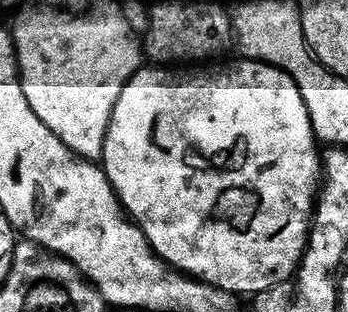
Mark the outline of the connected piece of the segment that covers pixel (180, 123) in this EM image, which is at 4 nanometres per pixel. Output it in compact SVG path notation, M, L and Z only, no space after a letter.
M238 58L220 71L215 65L211 65L208 66L211 67L208 71L192 70L195 71L192 75L167 75L168 68L163 65L136 67L113 105L103 142L101 166L119 202L123 204L124 212L142 229L143 235L160 259L176 271L202 279L204 283L212 283L223 291L254 293L288 282L296 274L299 259L307 247L307 234L311 230L317 192L321 187L321 147L311 128L305 101L295 82L273 65L261 63L257 59Z

